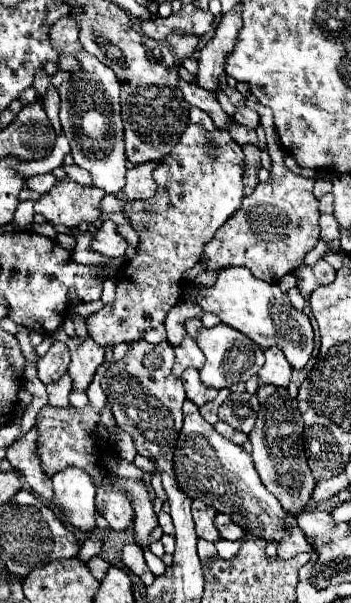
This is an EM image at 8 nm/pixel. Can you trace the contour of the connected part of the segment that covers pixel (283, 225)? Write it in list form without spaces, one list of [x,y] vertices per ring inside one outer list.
[[[249,96],[245,104],[261,116],[261,124],[267,132],[267,150],[273,164],[271,180],[265,184],[261,182],[251,196],[243,198],[241,208],[205,244],[201,264],[205,264],[207,270],[247,266],[255,278],[277,284],[285,274],[301,266],[305,254],[319,242],[319,208],[313,196],[315,178],[297,176],[283,164],[283,150],[277,142],[271,110],[261,106],[255,96]]]

